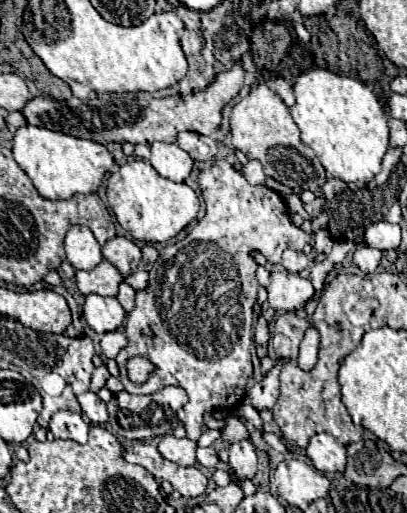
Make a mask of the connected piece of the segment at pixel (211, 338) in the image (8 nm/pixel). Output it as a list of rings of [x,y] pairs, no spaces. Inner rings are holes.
[[[216,161],[210,169],[202,171],[198,183],[206,201],[206,215],[182,241],[176,241],[160,251],[162,265],[158,265],[158,261],[154,263],[150,269],[148,287],[138,293],[138,297],[144,295],[142,301],[136,301],[136,309],[128,313],[124,329],[128,347],[116,355],[120,381],[128,393],[156,393],[172,385],[180,385],[188,393],[188,403],[178,411],[178,419],[184,423],[190,439],[200,437],[202,415],[206,411],[236,409],[244,397],[246,379],[252,377],[252,307],[256,303],[258,289],[256,261],[252,251],[258,251],[266,255],[268,261],[278,263],[286,249],[302,251],[302,247],[312,239],[290,221],[282,195],[266,185],[250,185],[244,175],[226,161]],[[128,357],[148,357],[148,361],[154,363],[154,371],[150,373],[148,381],[136,385],[128,379]]]

